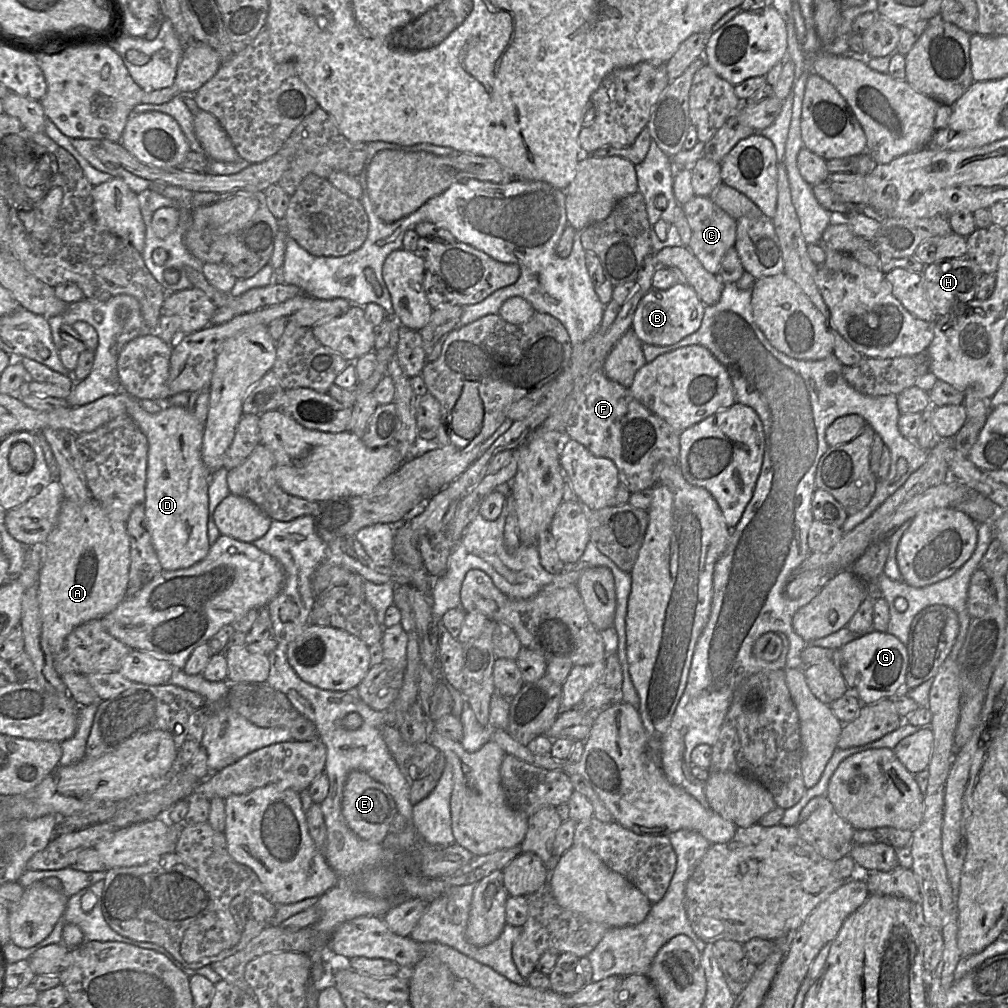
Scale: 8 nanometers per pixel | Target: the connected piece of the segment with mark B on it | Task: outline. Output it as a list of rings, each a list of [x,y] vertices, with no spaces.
[[[677,282],[664,290],[651,288],[638,303],[631,329],[643,343],[656,346],[671,345],[700,327],[705,306],[696,291],[686,283]]]

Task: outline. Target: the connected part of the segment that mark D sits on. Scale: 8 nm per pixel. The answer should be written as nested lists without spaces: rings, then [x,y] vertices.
[[[131,396],[126,397],[125,405],[127,415],[139,426],[140,430],[146,436],[146,439],[148,441],[148,458],[147,458],[144,510],[145,510],[147,529],[150,533],[151,541],[157,554],[158,560],[163,570],[174,571],[178,569],[189,568],[194,564],[203,560],[208,554],[210,548],[207,533],[207,503],[208,503],[208,484],[211,472],[204,464],[201,455],[204,424],[202,424],[196,417],[194,417],[187,410],[186,407],[169,406],[157,413],[149,413],[142,408],[139,400],[136,400]]]

